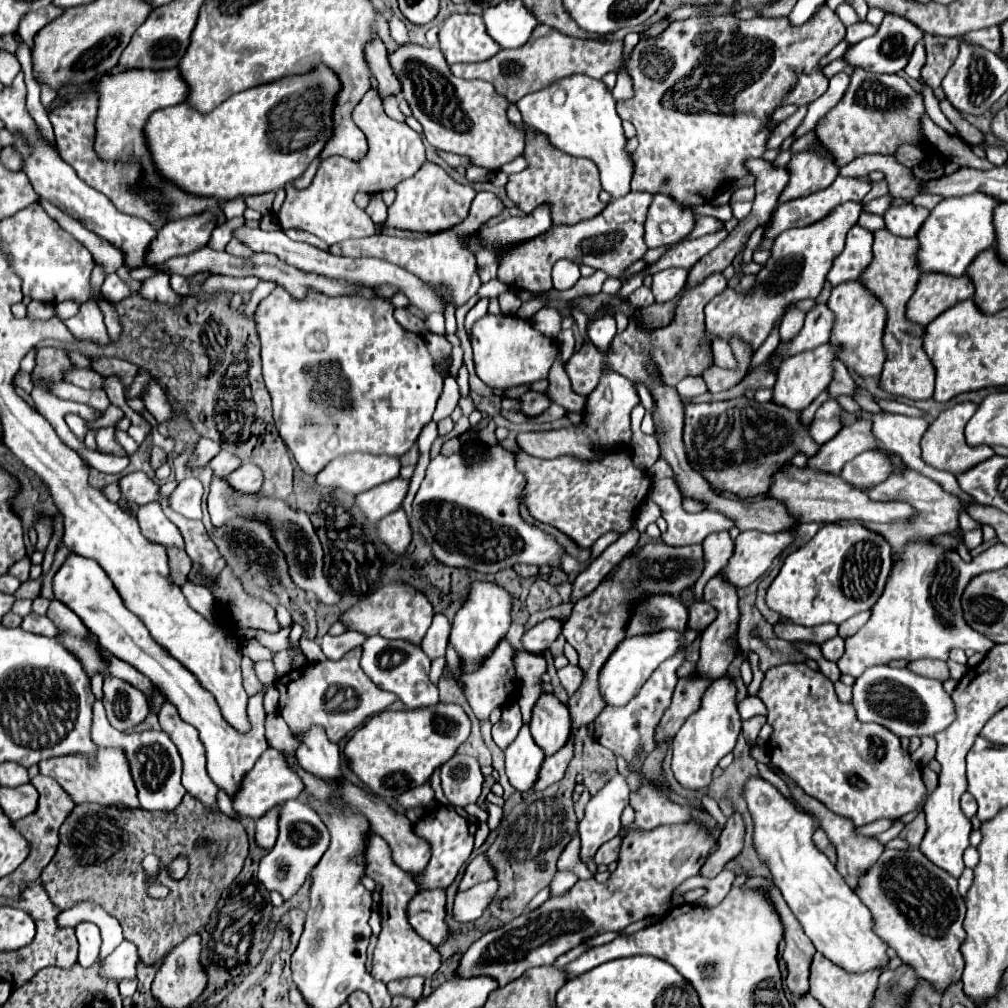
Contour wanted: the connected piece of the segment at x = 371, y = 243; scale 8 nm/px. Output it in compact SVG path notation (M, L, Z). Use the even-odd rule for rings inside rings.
M480 191L472 201L472 209L470 209L468 219L464 219L460 225L456 225L448 231L434 233L434 235L426 237L426 241L408 241L408 239L392 237L388 233L376 233L376 235L370 235L366 239L350 239L350 241L336 243L336 245L328 247L328 251L332 255L342 255L342 257L376 257L376 259L384 259L388 263L394 263L394 265L414 273L416 277L420 277L424 283L430 283L434 287L442 287L452 297L452 303L456 303L456 307L460 307L478 291L480 277L476 273L476 257L460 241L456 241L456 237L460 237L472 229L480 229L480 225L486 219L496 217L502 211L504 211L504 203L492 191Z

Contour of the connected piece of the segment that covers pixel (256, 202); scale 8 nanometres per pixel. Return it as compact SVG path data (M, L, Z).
M274 191L262 193L262 195L252 195L252 197L246 197L244 201L246 201L246 205L248 205L250 209L256 209L256 211L260 211L262 215L268 215L268 213L272 213Z

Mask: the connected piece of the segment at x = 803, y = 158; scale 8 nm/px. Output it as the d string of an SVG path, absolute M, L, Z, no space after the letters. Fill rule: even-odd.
M816 137L812 147L790 159L788 171L792 171L792 183L788 183L784 195L780 195L780 203L828 187L838 175L838 165L834 155Z

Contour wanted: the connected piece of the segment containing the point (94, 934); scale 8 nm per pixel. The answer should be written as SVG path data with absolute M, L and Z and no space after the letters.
M80 923L80 925L76 925L76 937L78 937L78 943L80 943L78 963L84 969L88 969L100 957L100 945L102 945L100 929L94 923Z

